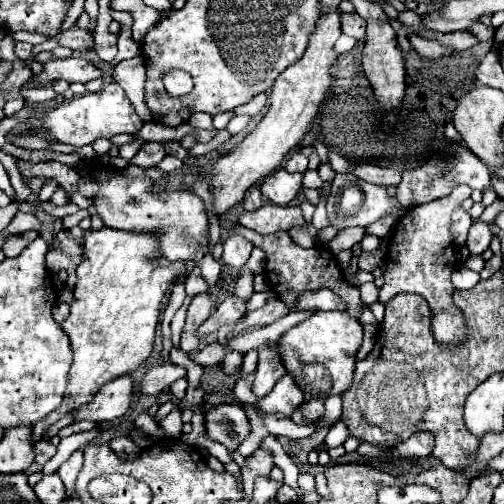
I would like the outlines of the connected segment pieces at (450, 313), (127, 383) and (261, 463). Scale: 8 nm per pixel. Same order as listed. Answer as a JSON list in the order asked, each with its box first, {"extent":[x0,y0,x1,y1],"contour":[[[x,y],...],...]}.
[{"extent":[379,185,471,347],"contour":[[[459,185],[447,197],[409,209],[395,223],[393,235],[387,245],[385,285],[379,289],[379,301],[387,303],[391,297],[403,291],[425,297],[431,307],[433,337],[443,347],[457,347],[463,345],[467,339],[465,315],[461,315],[461,309],[453,303],[455,287],[451,283],[451,273],[457,265],[457,253],[451,235],[451,215],[465,199],[471,196],[471,193],[470,187]]]},{"extent":[75,375,133,423],"contour":[[[129,375],[105,383],[105,387],[101,387],[101,391],[89,403],[85,403],[85,407],[79,407],[75,411],[75,421],[91,419],[101,423],[123,417],[131,403],[131,391],[133,391],[133,381]]]},{"extent":[241,449,273,495],"contour":[[[257,449],[253,455],[249,455],[245,459],[245,465],[241,467],[241,479],[243,479],[243,487],[245,487],[245,495],[253,493],[253,483],[255,477],[267,477],[273,469],[273,457],[269,451],[265,449]]]}]

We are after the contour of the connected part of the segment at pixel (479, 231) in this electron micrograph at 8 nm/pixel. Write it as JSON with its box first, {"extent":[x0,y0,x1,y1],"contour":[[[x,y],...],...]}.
{"extent":[467,223,493,255],"contour":[[[473,223],[467,237],[467,249],[471,255],[481,255],[485,249],[489,249],[489,243],[493,239],[493,233],[489,229],[489,223]]]}

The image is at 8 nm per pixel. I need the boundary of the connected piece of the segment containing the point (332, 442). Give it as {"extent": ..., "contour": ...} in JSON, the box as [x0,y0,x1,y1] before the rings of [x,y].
{"extent":[325,421,349,447],"contour":[[[337,421],[337,423],[329,429],[329,433],[327,433],[327,437],[325,437],[325,445],[327,445],[327,447],[339,447],[339,445],[343,445],[343,441],[347,439],[347,435],[349,435],[347,425],[345,425],[343,421]]]}

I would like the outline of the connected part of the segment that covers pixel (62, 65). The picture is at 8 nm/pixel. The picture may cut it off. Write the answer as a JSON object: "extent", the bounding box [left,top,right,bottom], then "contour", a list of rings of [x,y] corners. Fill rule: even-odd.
{"extent":[33,55,103,85],"contour":[[[77,55],[67,57],[67,59],[51,59],[43,67],[45,69],[39,75],[33,77],[37,85],[47,85],[47,83],[53,83],[53,81],[59,81],[59,79],[65,79],[69,83],[73,83],[73,81],[87,83],[87,81],[103,77],[101,69],[97,69],[91,61],[77,57]]]}

